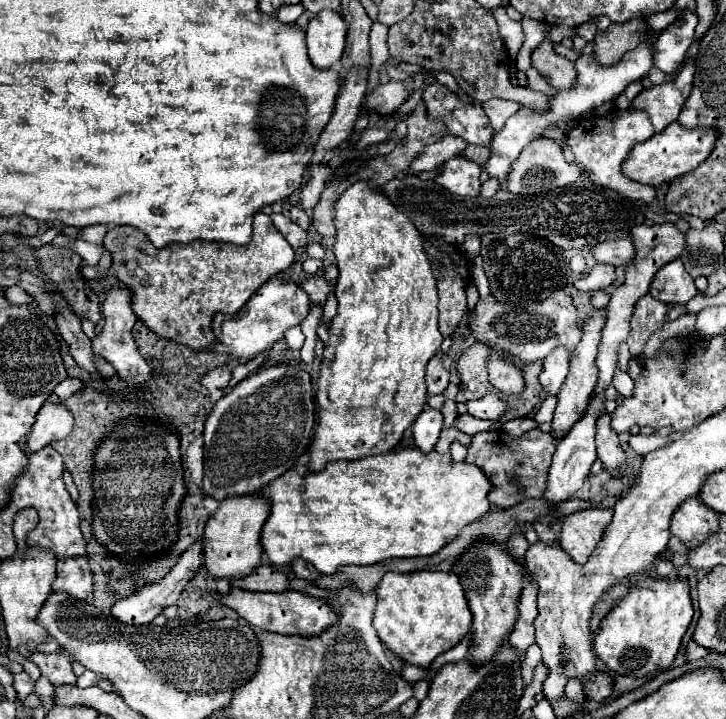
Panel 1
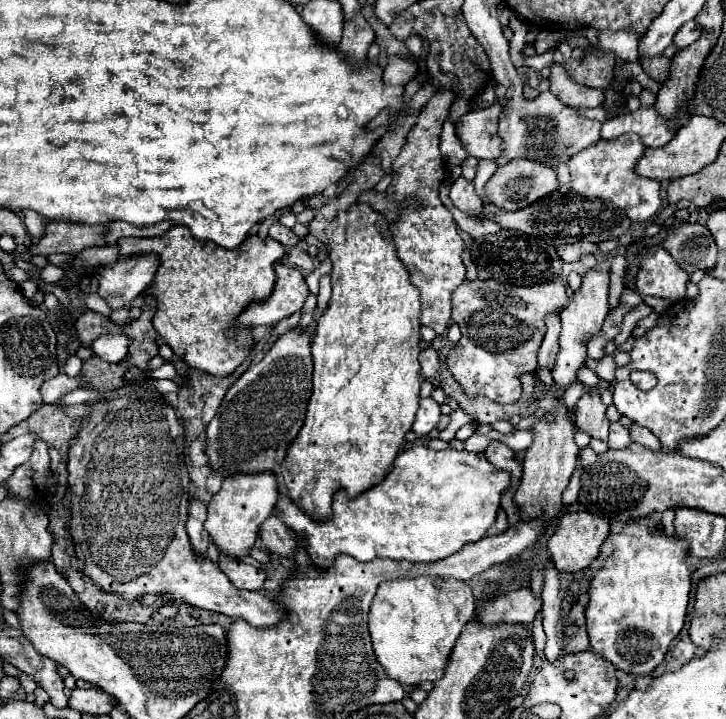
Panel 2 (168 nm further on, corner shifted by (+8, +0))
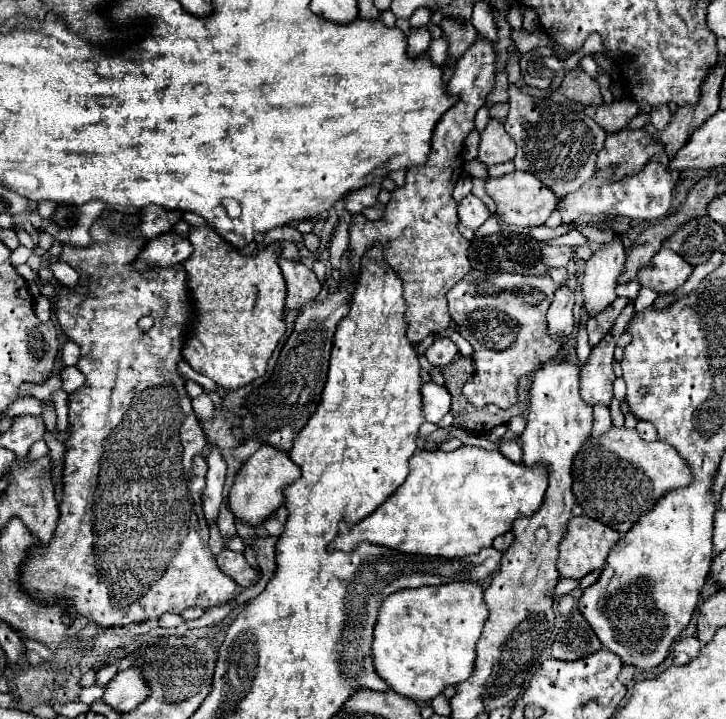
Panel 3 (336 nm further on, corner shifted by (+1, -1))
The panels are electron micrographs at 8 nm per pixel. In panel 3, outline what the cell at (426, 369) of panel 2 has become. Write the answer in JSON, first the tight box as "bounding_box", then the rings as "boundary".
{"bounding_box":[426,339,458,367],"boundary":[[[436,339],[428,349],[426,349],[426,359],[434,365],[434,367],[446,367],[448,363],[452,363],[452,359],[458,355],[458,347],[448,339]]]}

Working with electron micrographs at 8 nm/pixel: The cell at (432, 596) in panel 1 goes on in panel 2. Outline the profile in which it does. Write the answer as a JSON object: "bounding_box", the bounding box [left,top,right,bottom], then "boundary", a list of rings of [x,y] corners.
{"bounding_box":[369,576,475,686],"boundary":[[[421,576],[419,580],[383,582],[369,612],[369,632],[377,662],[385,674],[405,686],[439,680],[445,674],[463,624],[475,614],[475,598],[467,582]]]}

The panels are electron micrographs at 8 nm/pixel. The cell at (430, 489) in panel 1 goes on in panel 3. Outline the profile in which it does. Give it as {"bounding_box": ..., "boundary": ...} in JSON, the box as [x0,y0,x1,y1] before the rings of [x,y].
{"bounding_box":[334,447,546,557],"boundary":[[[458,447],[452,453],[420,451],[410,457],[410,473],[406,481],[366,519],[348,525],[342,521],[338,525],[338,537],[334,539],[334,549],[354,551],[358,543],[368,541],[374,545],[384,545],[410,555],[430,555],[430,557],[464,557],[478,553],[482,547],[490,547],[494,537],[510,531],[510,525],[520,515],[532,515],[544,499],[546,469],[526,467],[508,461],[500,451],[486,451],[482,447]]]}

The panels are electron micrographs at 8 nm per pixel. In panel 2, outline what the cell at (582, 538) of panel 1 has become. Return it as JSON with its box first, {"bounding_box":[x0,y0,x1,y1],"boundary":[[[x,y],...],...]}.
{"bounding_box":[547,512,611,574],"boundary":[[[591,512],[563,514],[557,522],[555,534],[547,540],[547,548],[549,548],[549,554],[551,554],[555,568],[565,574],[577,574],[577,572],[587,570],[591,566],[591,562],[599,556],[601,546],[609,534],[611,534],[609,520],[605,520],[601,516],[595,516]]]}

